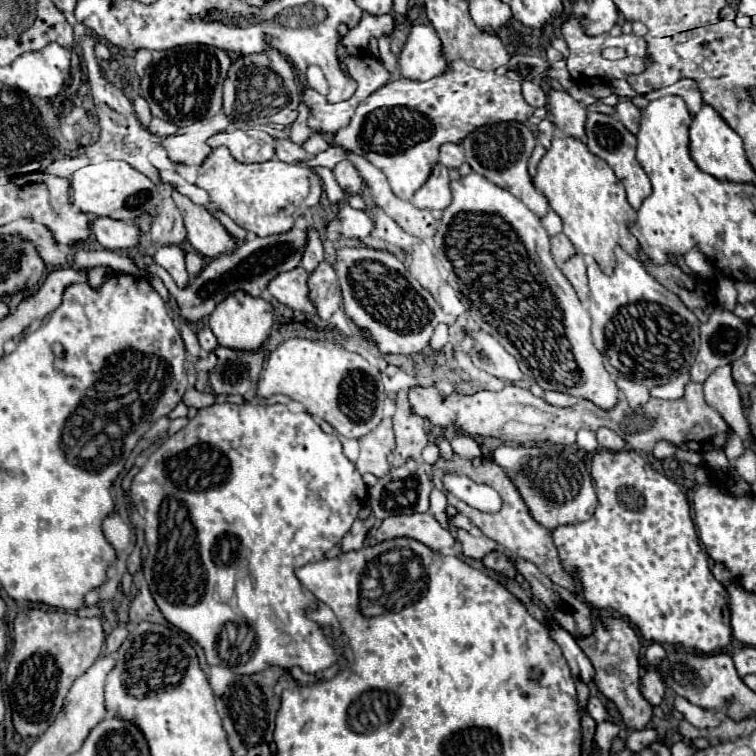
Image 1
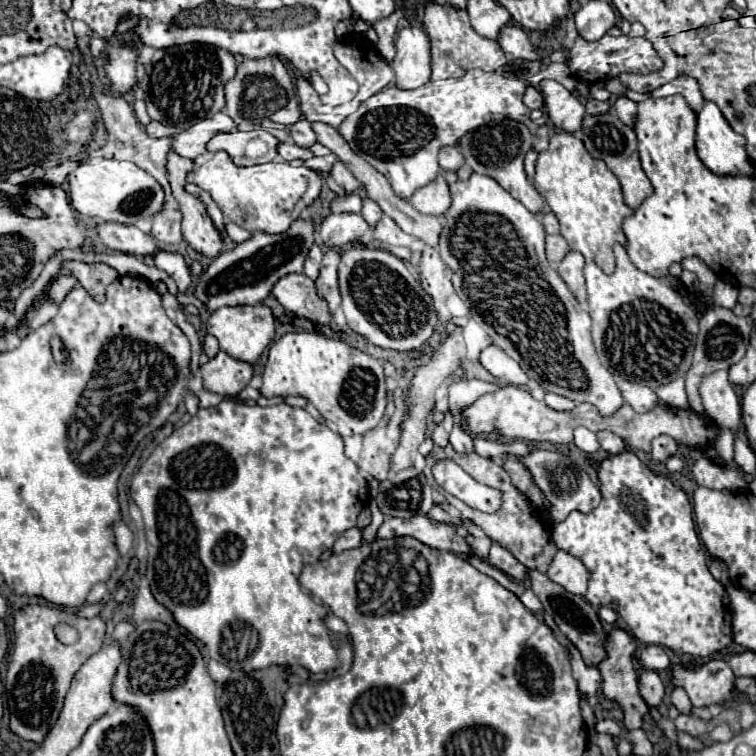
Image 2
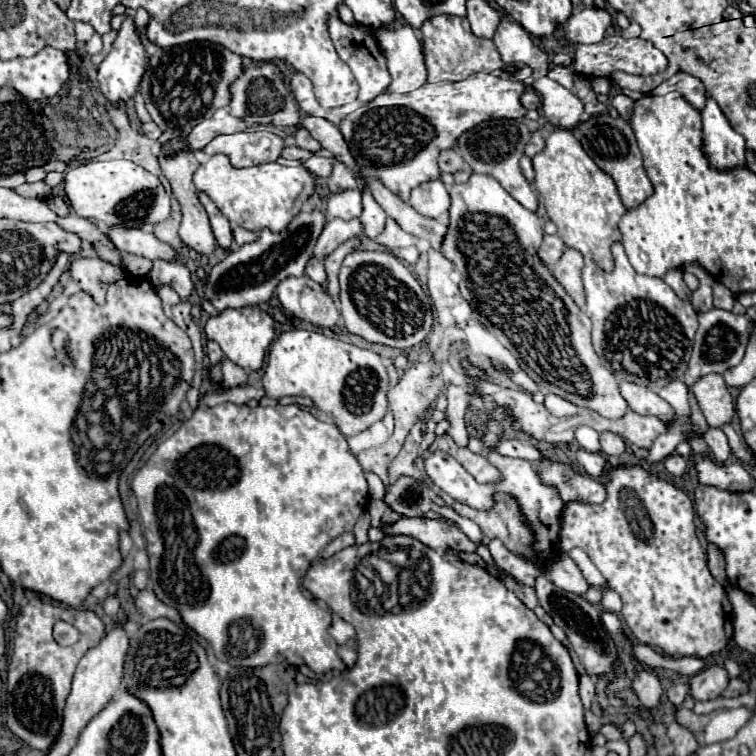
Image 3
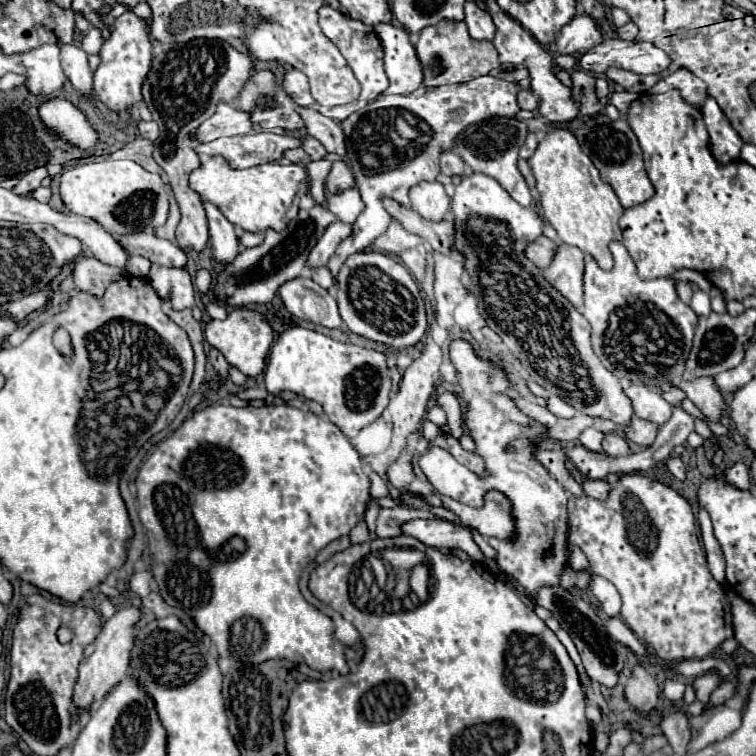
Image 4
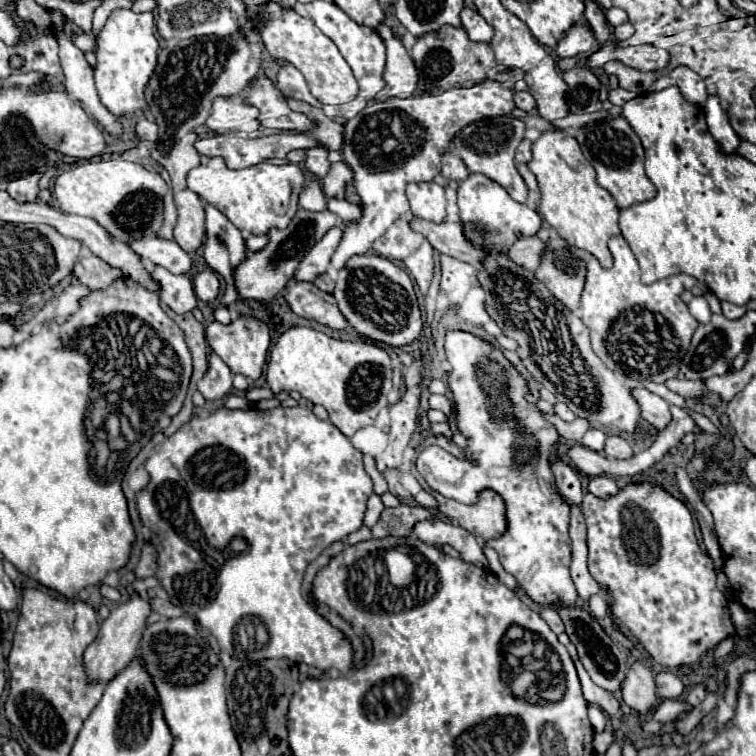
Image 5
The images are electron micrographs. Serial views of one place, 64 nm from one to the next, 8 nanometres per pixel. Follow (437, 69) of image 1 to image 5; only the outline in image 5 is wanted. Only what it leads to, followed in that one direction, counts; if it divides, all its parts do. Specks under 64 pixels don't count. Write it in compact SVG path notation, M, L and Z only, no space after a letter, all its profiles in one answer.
M380 24L376 30L386 44L386 66L382 74L386 86L374 96L374 100L384 102L388 98L412 96L416 90L418 72L412 64L412 58L408 56L408 50L404 48L402 40L396 40L396 36L392 36L392 30L388 26Z

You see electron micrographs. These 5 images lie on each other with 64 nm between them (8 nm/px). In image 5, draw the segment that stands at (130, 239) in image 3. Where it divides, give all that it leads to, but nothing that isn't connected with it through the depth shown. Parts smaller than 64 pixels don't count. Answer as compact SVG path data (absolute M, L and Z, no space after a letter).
M156 236L156 238L136 240L130 246L138 256L150 260L156 266L170 270L172 274L186 274L192 266L190 256L174 240L164 240Z

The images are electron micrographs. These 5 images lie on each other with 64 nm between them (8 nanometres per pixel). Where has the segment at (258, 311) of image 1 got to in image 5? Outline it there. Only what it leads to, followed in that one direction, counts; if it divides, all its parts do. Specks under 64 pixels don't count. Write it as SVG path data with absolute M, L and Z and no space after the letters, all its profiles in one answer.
M238 316L228 326L224 326L220 322L212 322L206 328L206 340L208 340L210 348L222 358L222 362L226 362L226 366L230 368L232 374L242 374L250 380L260 378L264 364L266 364L268 348L270 348L270 334L268 334L268 326L264 322L260 322L256 318L246 318L246 316Z

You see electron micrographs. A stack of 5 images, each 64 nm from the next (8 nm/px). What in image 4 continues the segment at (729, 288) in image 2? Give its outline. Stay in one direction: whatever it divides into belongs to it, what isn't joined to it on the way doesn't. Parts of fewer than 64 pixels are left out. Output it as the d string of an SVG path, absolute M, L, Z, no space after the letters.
M712 288L710 290L710 302L712 302L712 310L718 312L718 314L724 314L726 312L726 300L724 296L720 294L718 288Z

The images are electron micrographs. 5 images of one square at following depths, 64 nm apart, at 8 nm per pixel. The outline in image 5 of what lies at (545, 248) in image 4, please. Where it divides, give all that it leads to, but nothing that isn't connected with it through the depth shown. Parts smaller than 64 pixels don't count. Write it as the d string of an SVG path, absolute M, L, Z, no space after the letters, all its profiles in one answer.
M518 238L508 250L506 258L512 260L516 266L522 266L526 270L534 270L536 264L540 264L540 252L544 252L544 244L540 238Z

